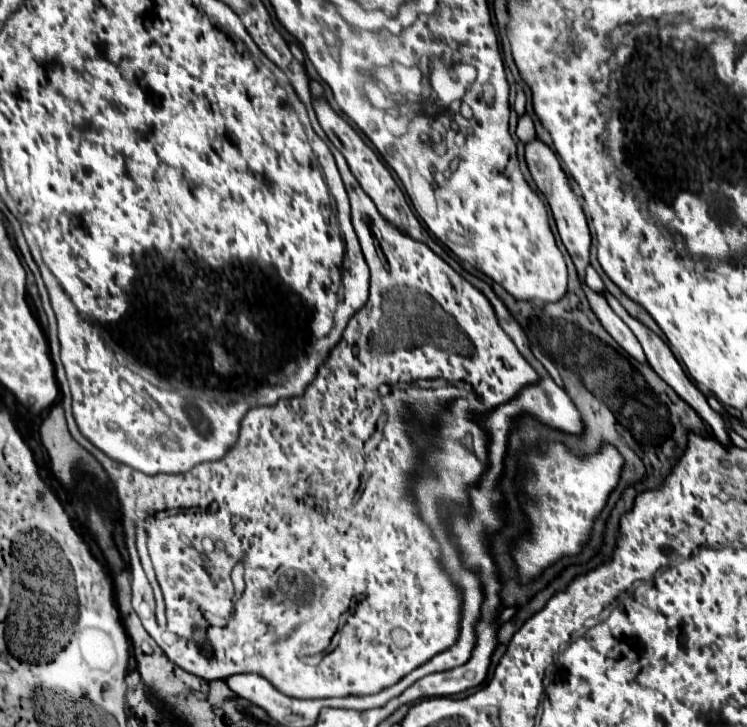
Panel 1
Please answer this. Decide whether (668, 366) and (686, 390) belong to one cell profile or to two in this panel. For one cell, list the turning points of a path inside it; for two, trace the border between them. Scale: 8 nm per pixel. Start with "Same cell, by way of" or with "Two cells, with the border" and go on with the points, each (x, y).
Same cell, by way of (671, 375)

